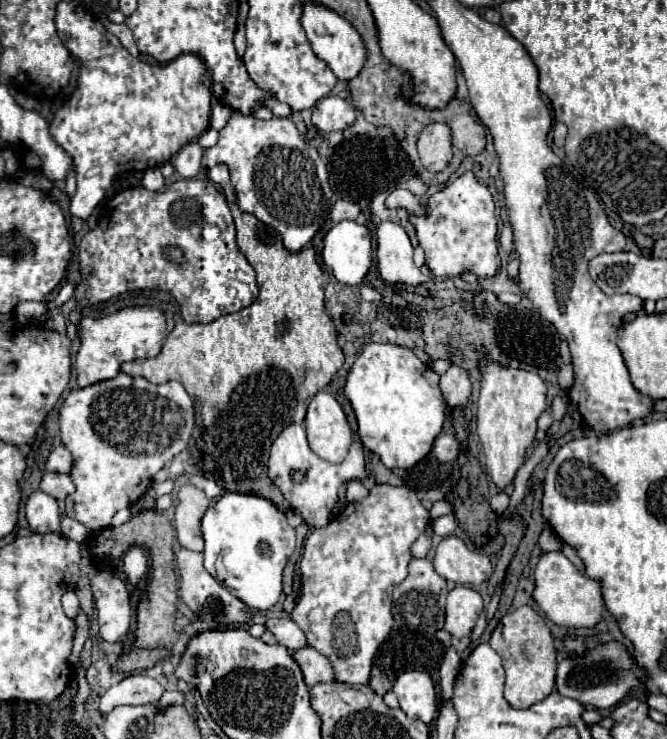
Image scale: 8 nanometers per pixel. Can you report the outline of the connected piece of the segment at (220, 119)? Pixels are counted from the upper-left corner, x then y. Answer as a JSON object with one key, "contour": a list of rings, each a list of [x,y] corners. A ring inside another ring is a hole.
{"contour":[[[216,104],[216,106],[212,108],[212,116],[210,116],[210,128],[214,128],[214,130],[222,130],[222,128],[228,124],[230,114],[232,114],[232,108],[230,108],[230,106]]]}

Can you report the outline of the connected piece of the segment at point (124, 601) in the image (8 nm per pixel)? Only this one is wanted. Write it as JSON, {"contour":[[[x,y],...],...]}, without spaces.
{"contour":[[[98,568],[90,578],[90,588],[96,600],[100,638],[106,642],[118,642],[130,630],[130,594],[124,580],[108,568]]]}

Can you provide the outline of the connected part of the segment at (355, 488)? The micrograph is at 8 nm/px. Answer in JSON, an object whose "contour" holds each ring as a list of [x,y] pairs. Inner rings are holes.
{"contour":[[[352,480],[348,482],[348,492],[346,492],[348,500],[350,502],[358,502],[358,500],[364,500],[368,496],[368,488],[360,482],[360,480]]]}

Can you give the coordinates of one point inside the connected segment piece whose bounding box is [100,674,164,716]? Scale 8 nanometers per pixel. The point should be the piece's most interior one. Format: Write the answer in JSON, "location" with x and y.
{"location":[139,689]}

